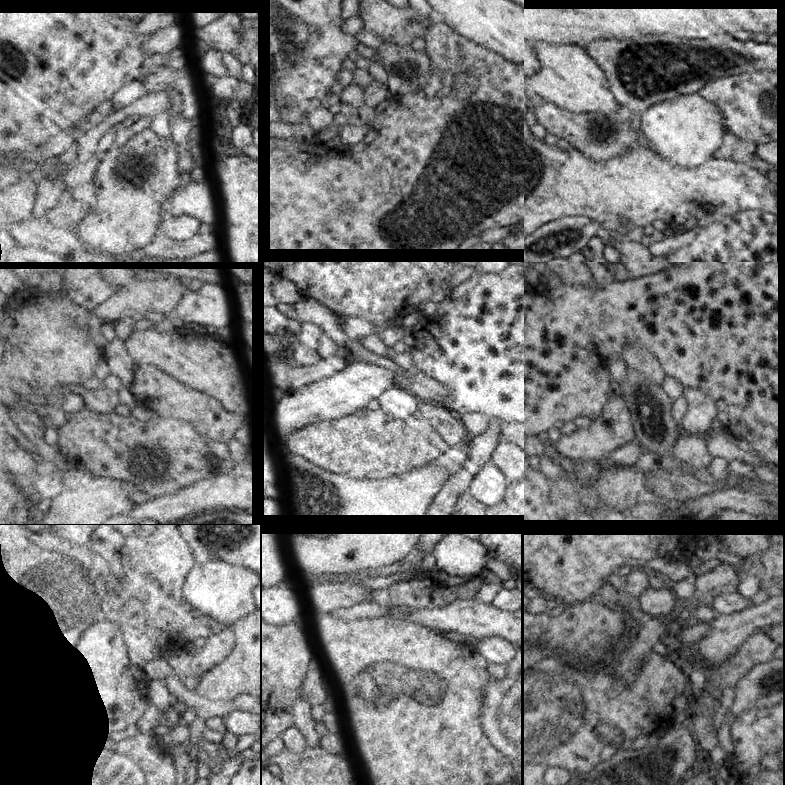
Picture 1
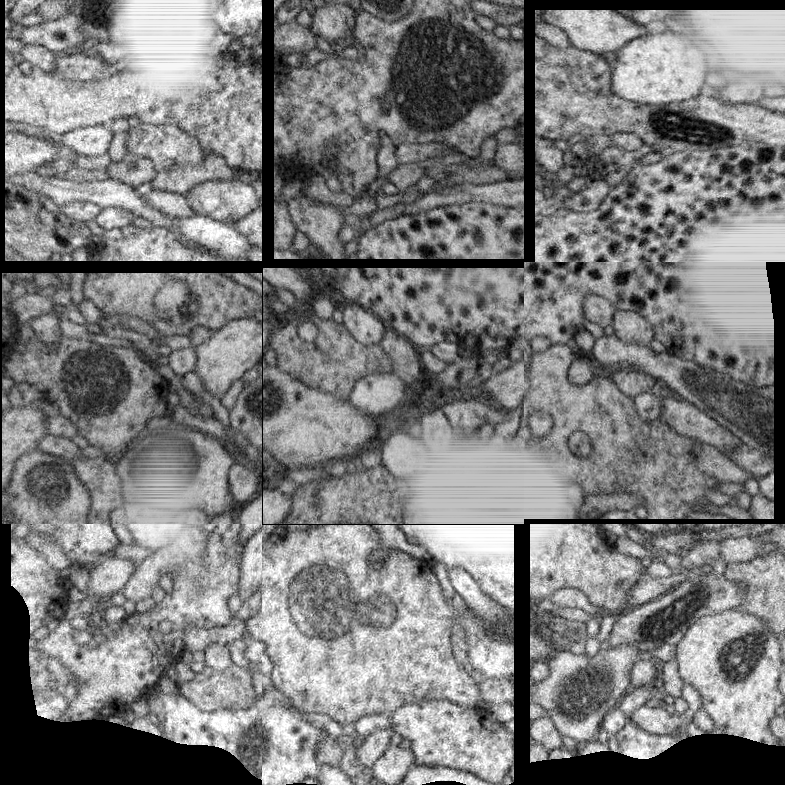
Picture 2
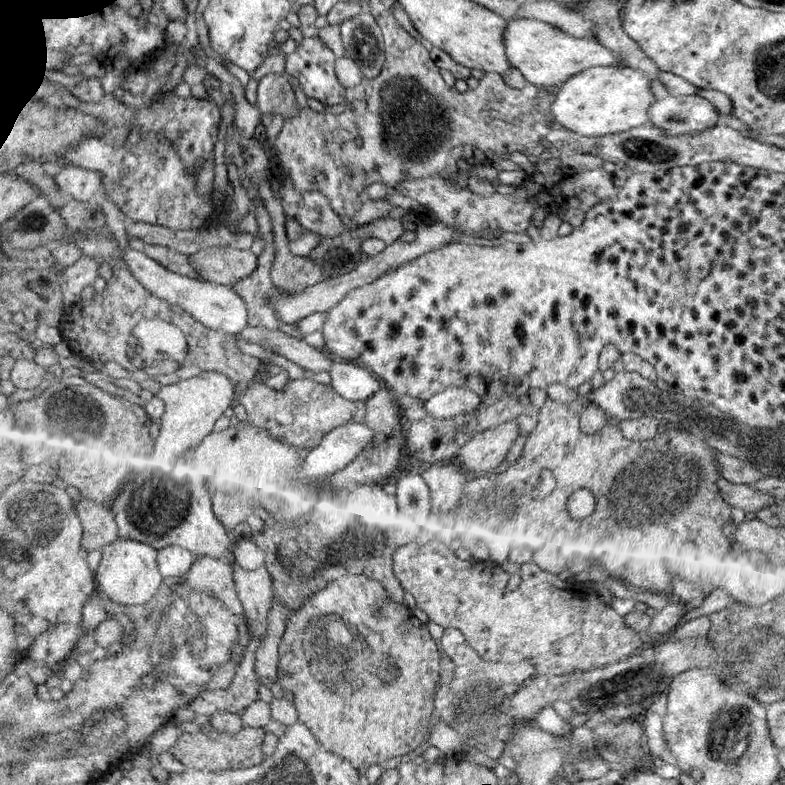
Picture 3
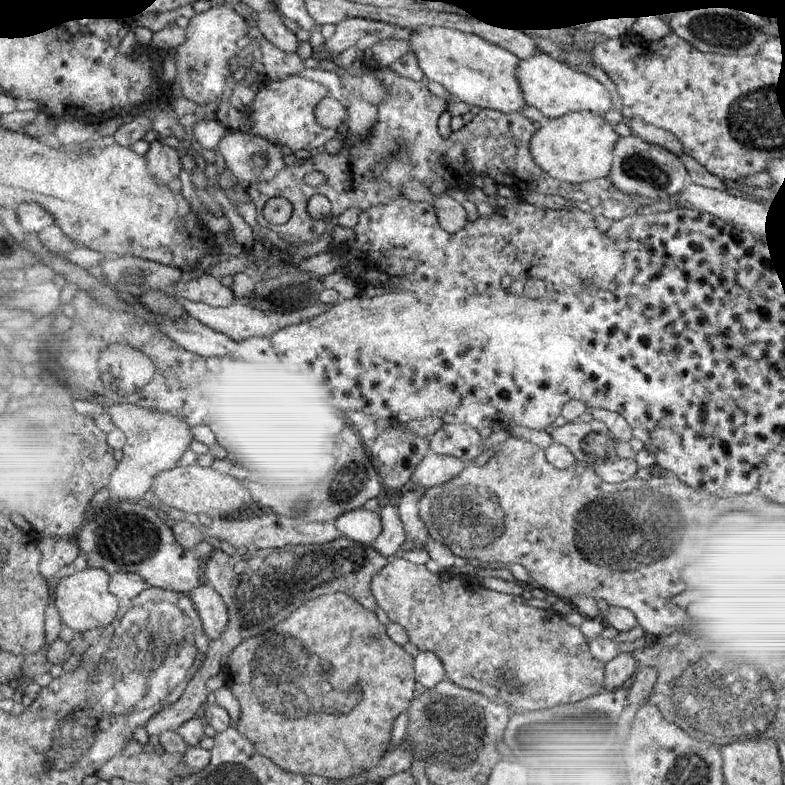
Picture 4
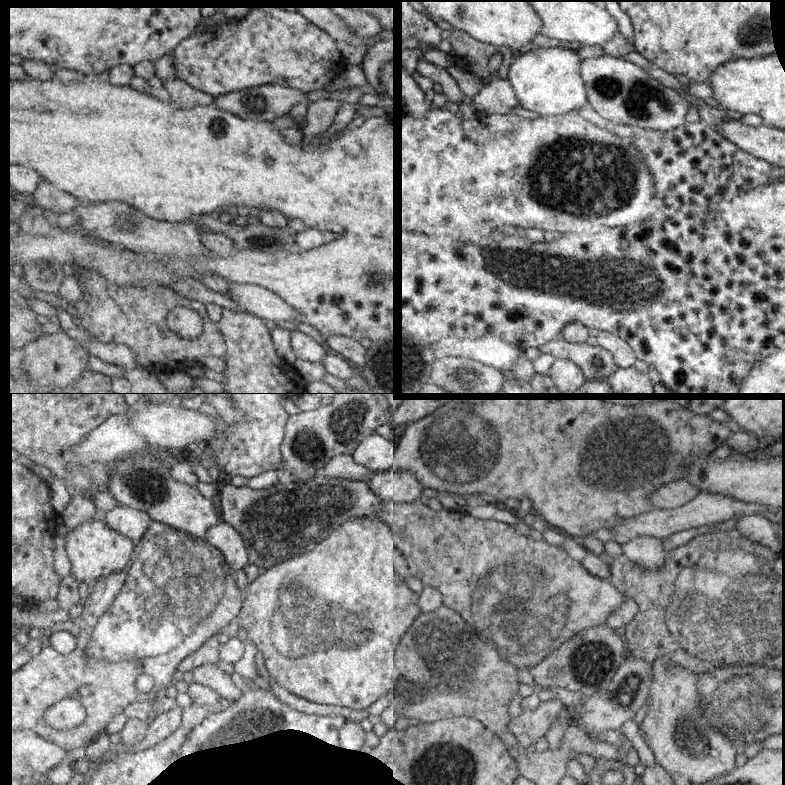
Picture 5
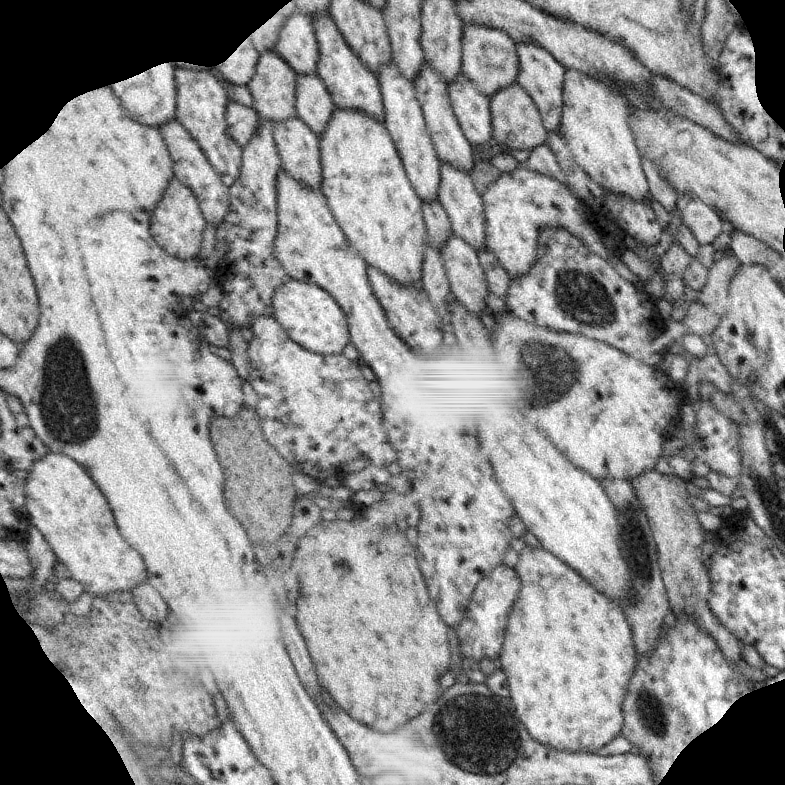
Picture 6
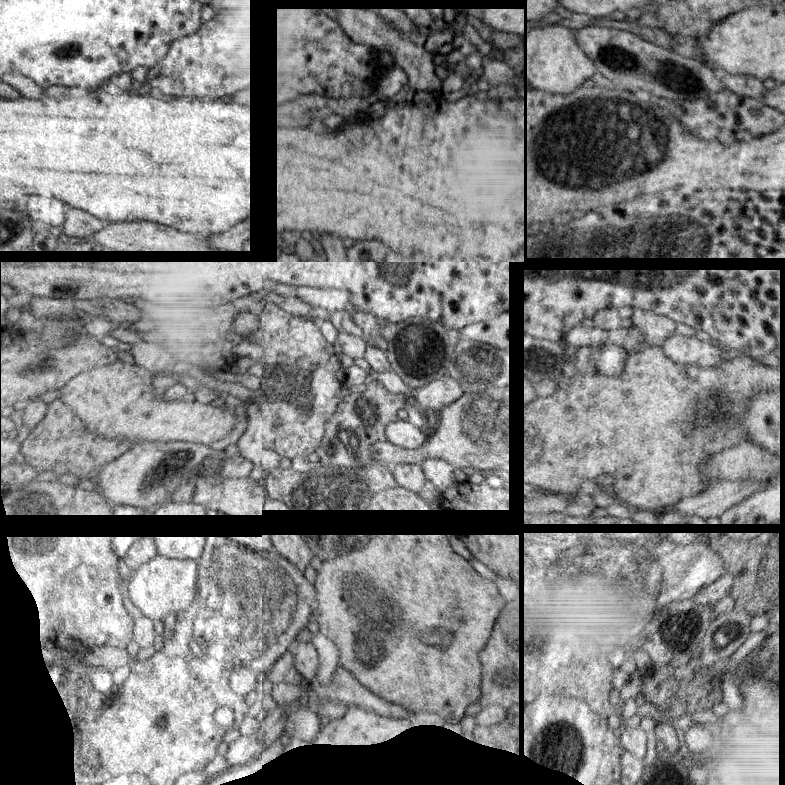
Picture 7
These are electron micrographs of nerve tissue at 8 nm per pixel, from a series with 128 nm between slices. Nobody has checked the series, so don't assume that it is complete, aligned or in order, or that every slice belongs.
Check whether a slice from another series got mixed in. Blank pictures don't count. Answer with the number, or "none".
6

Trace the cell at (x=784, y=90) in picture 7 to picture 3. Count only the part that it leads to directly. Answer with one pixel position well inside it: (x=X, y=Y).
(x=412, y=124)

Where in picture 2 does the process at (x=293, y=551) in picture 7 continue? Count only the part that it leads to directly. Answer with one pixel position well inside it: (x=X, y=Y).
(x=258, y=553)

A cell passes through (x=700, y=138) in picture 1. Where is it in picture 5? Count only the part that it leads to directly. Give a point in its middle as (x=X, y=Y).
(x=549, y=80)

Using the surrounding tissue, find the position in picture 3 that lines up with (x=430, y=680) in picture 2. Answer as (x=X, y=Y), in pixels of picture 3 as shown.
(x=418, y=728)

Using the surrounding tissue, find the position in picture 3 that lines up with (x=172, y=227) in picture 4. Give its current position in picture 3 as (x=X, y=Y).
(x=209, y=195)

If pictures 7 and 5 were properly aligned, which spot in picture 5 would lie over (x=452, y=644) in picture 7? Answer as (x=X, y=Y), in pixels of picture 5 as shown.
(x=369, y=642)

